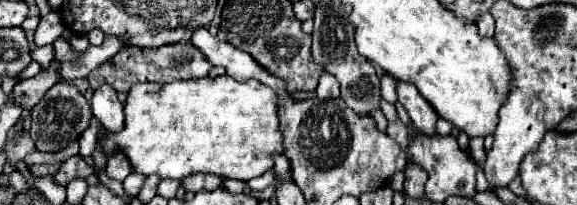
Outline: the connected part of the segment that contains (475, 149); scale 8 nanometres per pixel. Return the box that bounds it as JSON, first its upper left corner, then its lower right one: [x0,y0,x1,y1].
[470,138,486,164]

